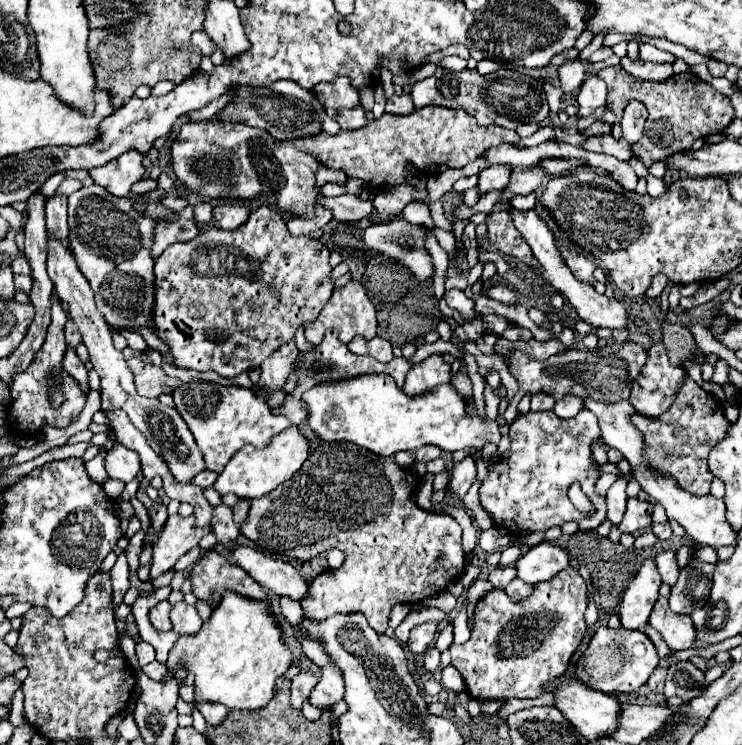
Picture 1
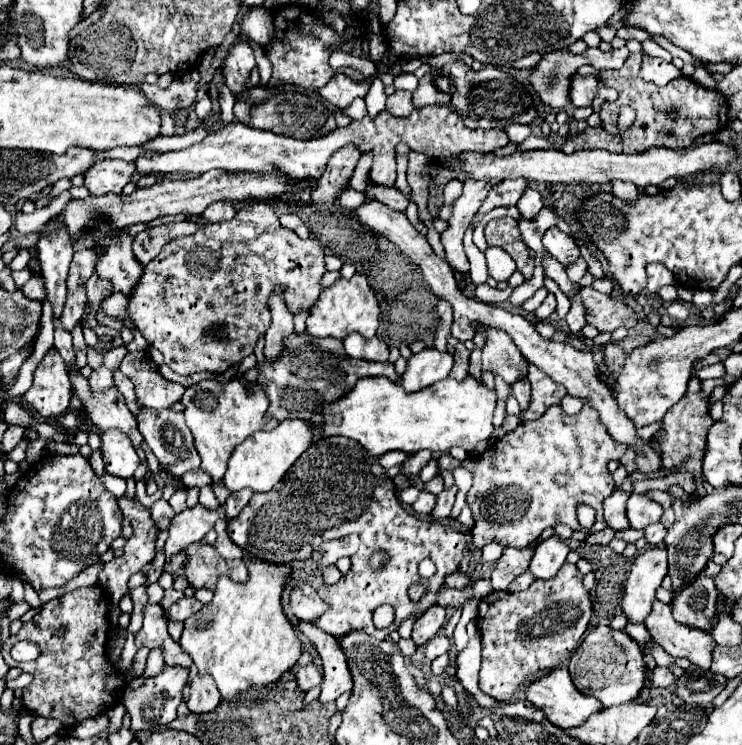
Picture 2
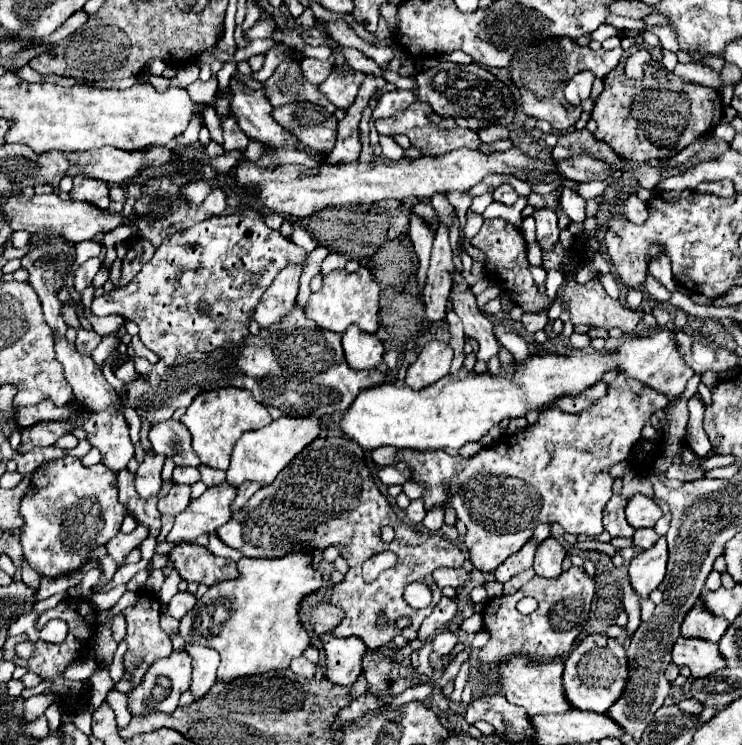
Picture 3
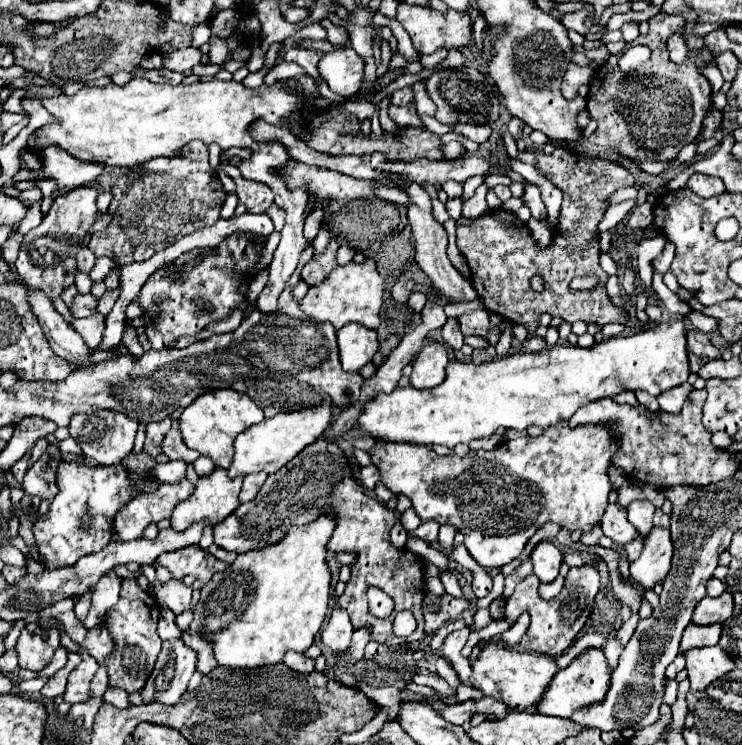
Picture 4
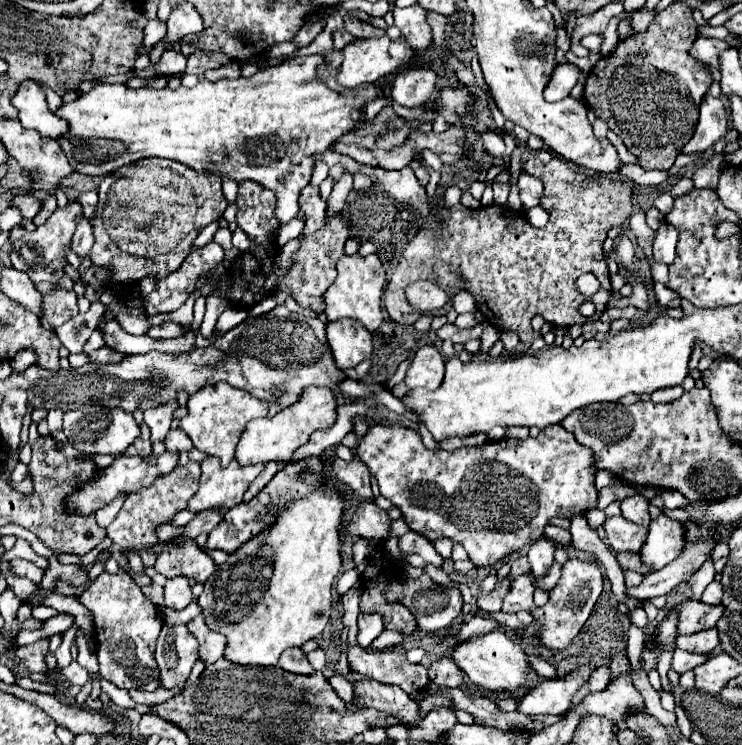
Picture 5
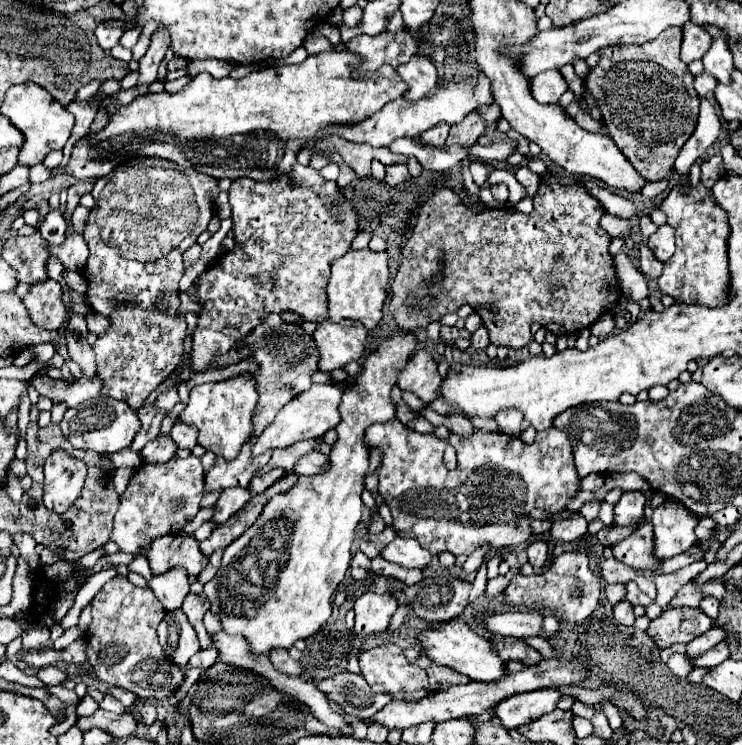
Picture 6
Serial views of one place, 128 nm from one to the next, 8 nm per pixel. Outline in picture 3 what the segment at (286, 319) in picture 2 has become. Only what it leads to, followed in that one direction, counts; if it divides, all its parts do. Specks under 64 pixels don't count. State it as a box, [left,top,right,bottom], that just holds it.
[254,268,302,328]

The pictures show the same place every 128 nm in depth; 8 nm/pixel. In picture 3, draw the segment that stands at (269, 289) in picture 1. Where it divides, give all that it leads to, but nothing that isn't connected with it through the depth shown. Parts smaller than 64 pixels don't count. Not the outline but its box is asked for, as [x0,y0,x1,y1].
[92,208,308,366]

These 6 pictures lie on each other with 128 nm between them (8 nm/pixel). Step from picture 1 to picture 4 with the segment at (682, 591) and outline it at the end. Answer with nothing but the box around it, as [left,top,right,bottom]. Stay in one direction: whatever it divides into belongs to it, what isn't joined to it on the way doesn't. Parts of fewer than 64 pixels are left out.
[680,624,722,650]

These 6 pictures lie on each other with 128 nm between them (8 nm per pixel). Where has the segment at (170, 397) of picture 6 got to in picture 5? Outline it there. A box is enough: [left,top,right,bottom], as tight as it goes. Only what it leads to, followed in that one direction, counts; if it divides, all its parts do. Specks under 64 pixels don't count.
[144,400,178,442]

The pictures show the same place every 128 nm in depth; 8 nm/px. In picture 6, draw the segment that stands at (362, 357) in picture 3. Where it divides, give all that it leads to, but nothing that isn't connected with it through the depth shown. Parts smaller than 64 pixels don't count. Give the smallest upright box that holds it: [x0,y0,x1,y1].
[314,322,366,372]

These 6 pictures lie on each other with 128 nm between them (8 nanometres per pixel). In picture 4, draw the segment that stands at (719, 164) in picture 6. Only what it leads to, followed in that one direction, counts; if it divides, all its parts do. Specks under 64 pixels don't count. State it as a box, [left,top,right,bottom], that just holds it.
[686,174,726,198]

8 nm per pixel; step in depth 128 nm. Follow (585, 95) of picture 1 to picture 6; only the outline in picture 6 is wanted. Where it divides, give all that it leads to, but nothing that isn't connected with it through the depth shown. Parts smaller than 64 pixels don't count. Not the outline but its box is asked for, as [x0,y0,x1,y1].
[532,70,568,104]

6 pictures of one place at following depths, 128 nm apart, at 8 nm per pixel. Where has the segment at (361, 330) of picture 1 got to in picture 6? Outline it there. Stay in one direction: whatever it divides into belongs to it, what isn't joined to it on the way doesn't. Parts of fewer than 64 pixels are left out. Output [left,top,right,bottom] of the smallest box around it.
[328,248,388,330]

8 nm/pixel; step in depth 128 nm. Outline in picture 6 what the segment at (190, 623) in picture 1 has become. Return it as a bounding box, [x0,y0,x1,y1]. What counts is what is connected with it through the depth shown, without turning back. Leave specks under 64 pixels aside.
[148,566,188,612]

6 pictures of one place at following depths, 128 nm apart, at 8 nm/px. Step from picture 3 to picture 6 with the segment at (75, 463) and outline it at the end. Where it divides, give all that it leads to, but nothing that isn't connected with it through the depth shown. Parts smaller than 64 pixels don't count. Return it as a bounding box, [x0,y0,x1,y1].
[140,436,178,464]

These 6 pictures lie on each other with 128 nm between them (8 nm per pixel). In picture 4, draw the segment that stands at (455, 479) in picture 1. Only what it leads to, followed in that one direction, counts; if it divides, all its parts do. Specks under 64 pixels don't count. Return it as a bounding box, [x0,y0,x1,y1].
[410,520,440,544]

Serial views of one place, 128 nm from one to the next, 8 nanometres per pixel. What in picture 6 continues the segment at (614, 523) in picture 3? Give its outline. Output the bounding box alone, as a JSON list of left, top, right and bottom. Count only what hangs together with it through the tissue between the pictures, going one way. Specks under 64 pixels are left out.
[612,520,660,568]

